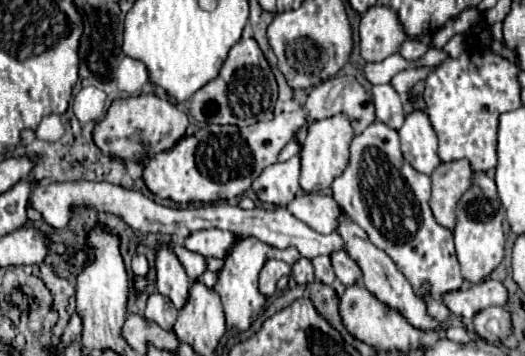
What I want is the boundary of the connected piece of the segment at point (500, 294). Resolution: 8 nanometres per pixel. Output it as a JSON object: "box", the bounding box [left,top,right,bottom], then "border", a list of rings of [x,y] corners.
{"box":[442,279,506,319],"border":[[[484,279],[470,289],[458,289],[458,291],[448,291],[442,295],[444,305],[450,309],[450,313],[472,319],[474,313],[492,307],[492,305],[504,305],[506,303],[506,289],[500,281],[494,279]]]}

